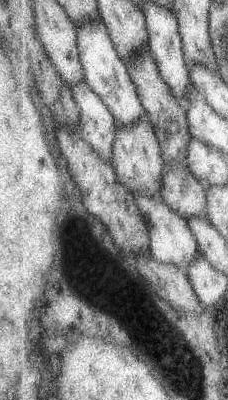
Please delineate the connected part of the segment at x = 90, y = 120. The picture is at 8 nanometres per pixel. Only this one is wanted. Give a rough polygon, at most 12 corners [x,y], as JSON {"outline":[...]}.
{"outline":[[88,81],[73,95],[80,133],[114,166],[116,118]]}

